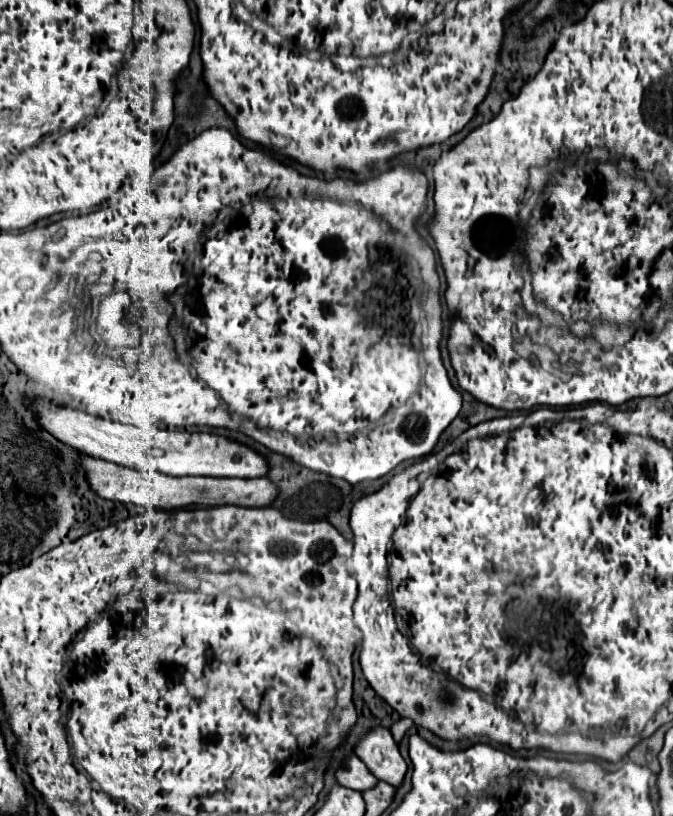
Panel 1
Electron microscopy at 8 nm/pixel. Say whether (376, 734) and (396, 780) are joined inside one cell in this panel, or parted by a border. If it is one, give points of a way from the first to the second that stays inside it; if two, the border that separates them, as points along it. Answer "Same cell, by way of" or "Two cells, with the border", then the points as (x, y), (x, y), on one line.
Same cell, by way of (394, 761)

